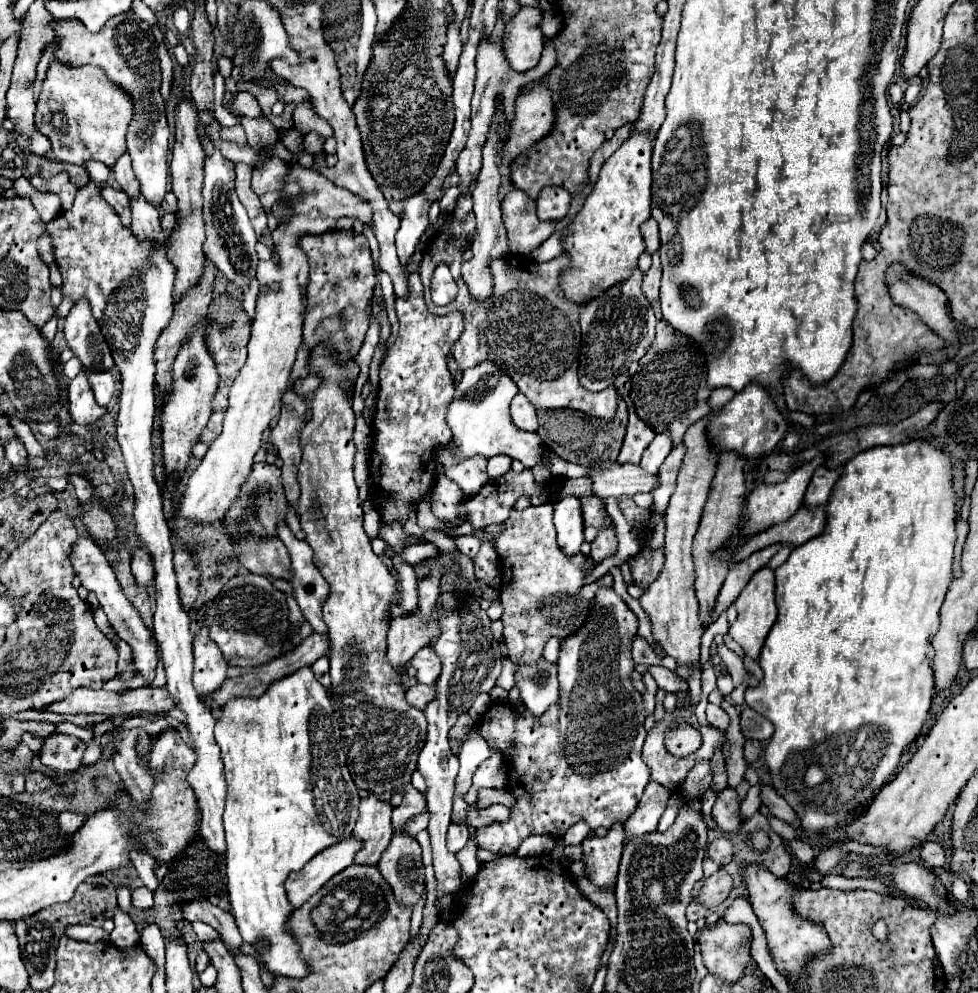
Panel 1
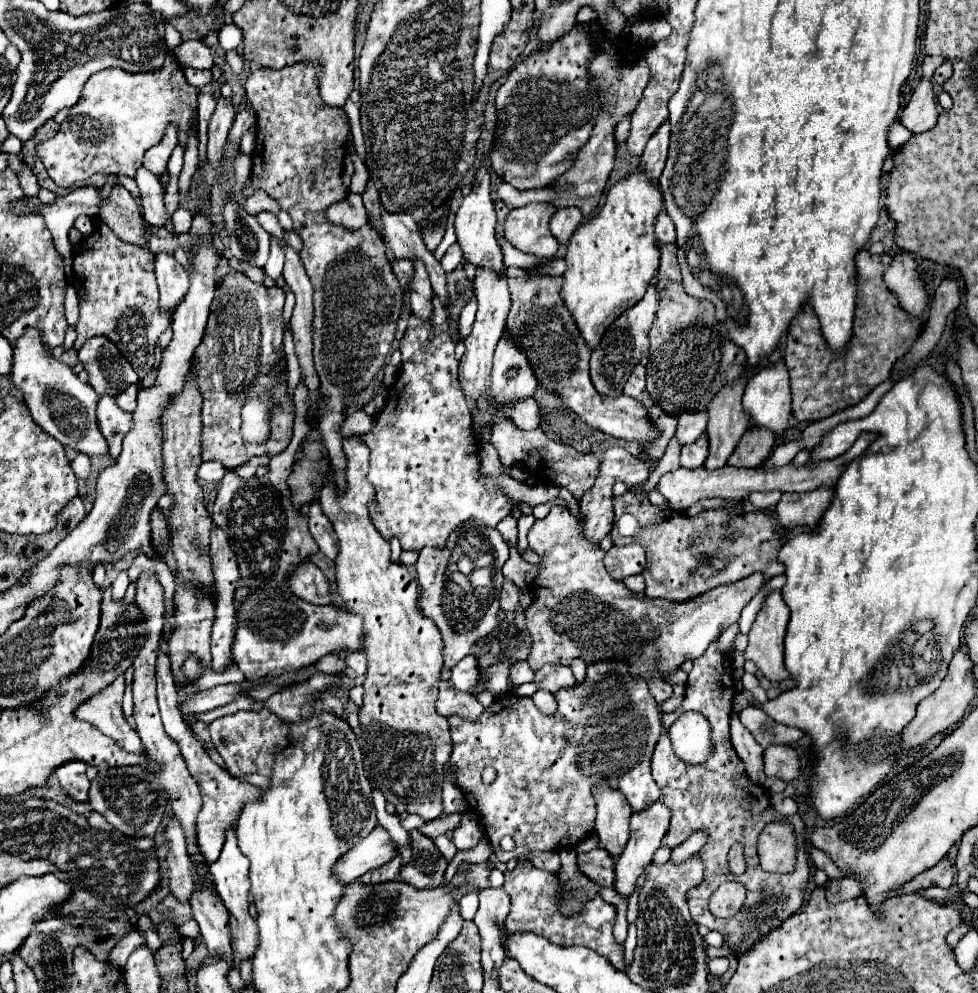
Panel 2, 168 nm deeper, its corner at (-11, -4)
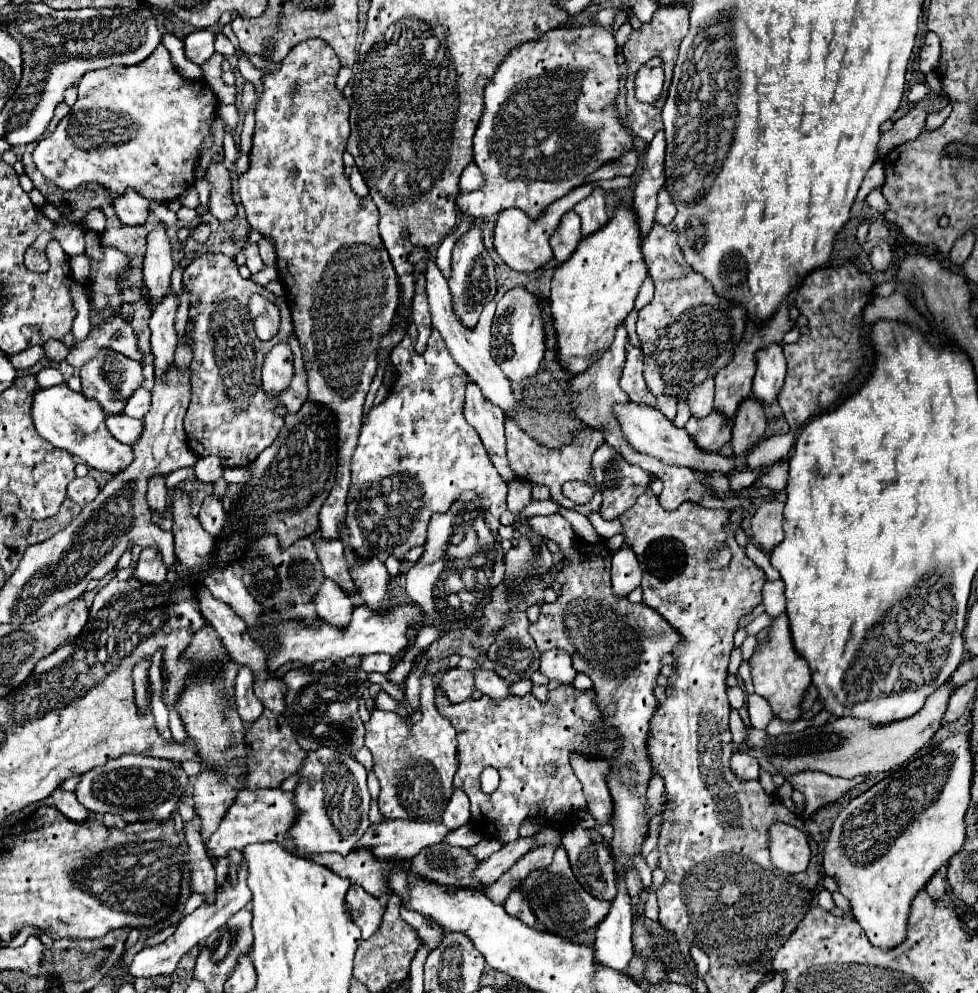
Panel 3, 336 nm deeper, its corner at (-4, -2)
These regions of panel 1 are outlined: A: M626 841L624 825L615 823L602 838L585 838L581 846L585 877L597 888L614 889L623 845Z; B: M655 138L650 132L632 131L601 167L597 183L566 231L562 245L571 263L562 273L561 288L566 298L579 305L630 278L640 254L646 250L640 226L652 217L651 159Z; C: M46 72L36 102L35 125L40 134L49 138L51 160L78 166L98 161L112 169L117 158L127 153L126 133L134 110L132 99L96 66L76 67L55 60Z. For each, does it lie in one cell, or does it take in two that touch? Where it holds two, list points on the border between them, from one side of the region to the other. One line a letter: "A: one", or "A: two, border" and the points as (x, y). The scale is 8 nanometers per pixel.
A: one
B: one
C: one

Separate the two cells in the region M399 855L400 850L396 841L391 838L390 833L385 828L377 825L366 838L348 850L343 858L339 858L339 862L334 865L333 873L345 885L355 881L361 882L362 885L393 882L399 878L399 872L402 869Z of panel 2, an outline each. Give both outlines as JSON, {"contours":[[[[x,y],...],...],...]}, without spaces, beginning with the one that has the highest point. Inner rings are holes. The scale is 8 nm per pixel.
{"contours":[[[[377,825],[366,838],[348,850],[343,858],[339,858],[333,873],[342,883],[348,885],[399,855],[396,841],[385,828]]],[[[396,856],[390,860],[390,862],[384,864],[384,866],[379,866],[376,870],[371,870],[367,872],[357,881],[361,882],[362,885],[374,885],[379,883],[393,882],[399,878],[399,872],[401,872],[402,862],[400,856]]]]}

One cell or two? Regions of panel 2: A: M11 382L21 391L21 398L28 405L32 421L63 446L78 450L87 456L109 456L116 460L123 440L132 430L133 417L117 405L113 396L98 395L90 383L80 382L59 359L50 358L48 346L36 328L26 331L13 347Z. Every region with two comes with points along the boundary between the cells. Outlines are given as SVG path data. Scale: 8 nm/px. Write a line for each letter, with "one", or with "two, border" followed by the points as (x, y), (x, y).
A: two, border (101, 395), (96, 403), (96, 424), (107, 441), (109, 454)

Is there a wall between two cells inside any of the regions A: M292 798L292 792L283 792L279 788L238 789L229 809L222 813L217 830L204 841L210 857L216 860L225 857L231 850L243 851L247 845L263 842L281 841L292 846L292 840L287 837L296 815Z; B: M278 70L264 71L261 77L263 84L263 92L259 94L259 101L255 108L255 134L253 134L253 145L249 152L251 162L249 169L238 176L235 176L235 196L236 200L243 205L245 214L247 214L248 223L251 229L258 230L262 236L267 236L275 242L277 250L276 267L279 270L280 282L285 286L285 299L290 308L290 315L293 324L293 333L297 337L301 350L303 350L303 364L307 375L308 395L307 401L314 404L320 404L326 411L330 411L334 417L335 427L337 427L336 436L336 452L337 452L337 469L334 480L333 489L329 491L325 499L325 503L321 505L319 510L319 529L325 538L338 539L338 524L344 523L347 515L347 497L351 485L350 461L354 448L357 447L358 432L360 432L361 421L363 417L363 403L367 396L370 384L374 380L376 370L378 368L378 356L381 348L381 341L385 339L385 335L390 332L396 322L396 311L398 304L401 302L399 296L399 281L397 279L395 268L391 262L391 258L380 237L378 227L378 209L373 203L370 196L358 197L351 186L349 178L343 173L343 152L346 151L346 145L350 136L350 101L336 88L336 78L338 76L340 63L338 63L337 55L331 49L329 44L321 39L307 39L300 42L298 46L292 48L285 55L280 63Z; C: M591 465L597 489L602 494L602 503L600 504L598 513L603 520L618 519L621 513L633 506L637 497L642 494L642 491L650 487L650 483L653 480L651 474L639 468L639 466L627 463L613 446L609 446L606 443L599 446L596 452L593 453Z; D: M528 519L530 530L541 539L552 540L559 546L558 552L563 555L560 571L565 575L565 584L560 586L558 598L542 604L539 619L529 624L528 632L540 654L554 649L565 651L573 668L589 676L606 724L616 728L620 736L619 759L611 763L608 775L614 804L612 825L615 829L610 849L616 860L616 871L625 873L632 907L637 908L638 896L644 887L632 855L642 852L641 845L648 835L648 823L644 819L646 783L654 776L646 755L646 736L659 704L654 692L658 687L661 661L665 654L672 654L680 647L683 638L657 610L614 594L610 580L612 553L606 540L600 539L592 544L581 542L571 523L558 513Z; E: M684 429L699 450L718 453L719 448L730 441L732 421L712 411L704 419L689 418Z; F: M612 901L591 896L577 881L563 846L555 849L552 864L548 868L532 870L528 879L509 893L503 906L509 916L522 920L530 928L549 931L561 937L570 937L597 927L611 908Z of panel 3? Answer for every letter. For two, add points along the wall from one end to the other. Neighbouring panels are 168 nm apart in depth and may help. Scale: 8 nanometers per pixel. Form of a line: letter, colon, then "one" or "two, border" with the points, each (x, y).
A: one
B: one
C: one
D: one
E: one
F: two, border (518, 886), (527, 897), (534, 915), (546, 930)

